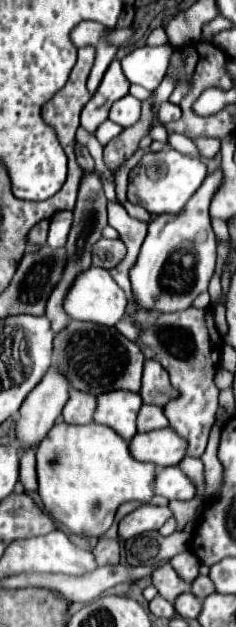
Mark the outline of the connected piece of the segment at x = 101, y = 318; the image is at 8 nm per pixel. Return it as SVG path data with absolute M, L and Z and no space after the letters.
M95 268L85 270L77 280L73 282L73 288L67 292L65 298L65 310L73 320L85 320L85 322L95 322L101 326L115 326L127 312L127 294L125 290L113 280L109 270L105 268Z

